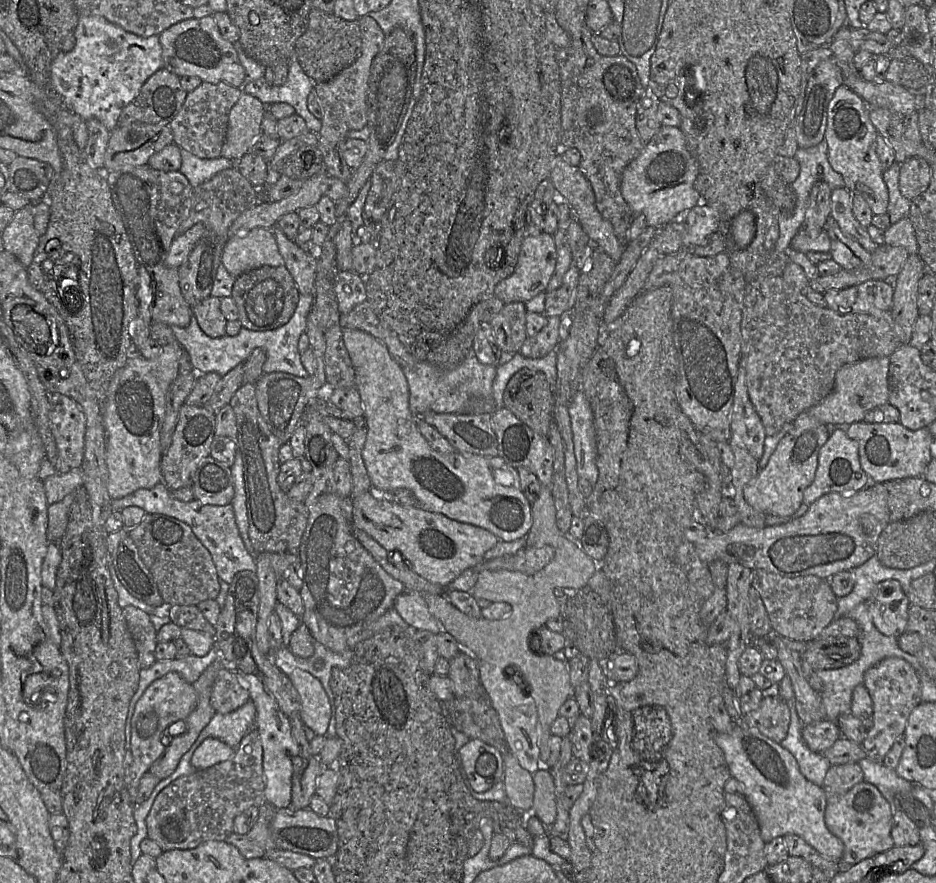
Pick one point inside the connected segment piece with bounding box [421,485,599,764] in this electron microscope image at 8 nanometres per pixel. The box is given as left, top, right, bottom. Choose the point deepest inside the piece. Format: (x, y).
(505, 643)

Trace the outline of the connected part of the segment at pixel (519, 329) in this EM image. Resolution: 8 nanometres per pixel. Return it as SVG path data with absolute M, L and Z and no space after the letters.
M523 302L504 304L501 311L489 322L496 345L502 352L517 353L528 338L526 332L526 315L528 311Z

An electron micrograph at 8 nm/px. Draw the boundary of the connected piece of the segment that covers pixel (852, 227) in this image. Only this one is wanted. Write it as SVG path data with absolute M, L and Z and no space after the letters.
M846 188L833 190L831 194L830 217L837 222L846 236L857 241L871 254L878 245L871 240L866 228L862 227L853 216L852 195Z

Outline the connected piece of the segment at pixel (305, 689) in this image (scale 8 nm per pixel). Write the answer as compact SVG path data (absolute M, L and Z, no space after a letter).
M295 669L289 676L300 697L300 718L316 735L326 735L332 716L328 695L319 679Z

